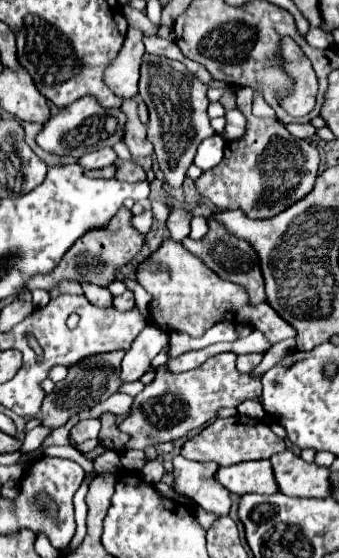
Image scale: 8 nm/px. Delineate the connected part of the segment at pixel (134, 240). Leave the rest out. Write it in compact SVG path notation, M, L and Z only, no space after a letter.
M121 207L118 212L110 219L110 223L106 227L98 227L98 229L90 229L86 231L60 259L60 263L56 265L56 269L48 275L34 275L30 279L30 283L26 283L26 287L32 289L44 289L50 291L52 287L56 287L62 279L74 279L74 281L90 281L96 283L100 287L106 287L106 283L114 281L114 273L118 271L118 267L128 265L132 261L132 257L140 251L142 247L142 235L130 225L130 217L132 213Z

